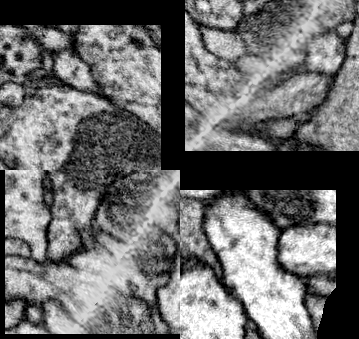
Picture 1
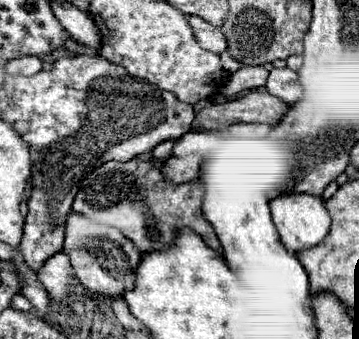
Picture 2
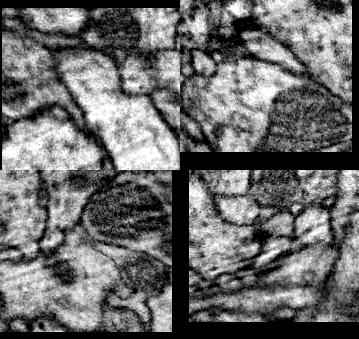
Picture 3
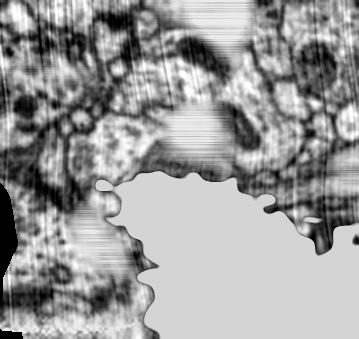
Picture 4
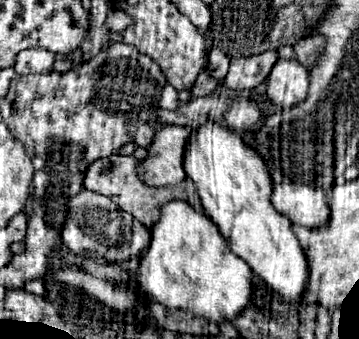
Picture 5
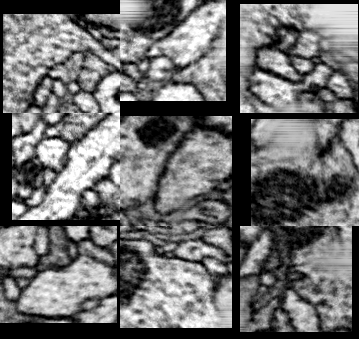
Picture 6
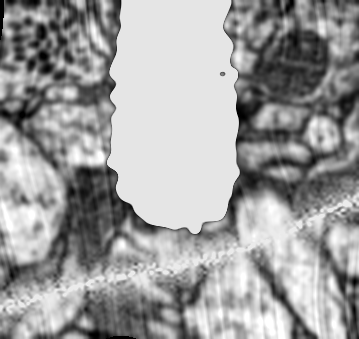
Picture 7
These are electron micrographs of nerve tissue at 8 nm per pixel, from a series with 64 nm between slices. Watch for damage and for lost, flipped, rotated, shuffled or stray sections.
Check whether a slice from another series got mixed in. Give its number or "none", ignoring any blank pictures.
6

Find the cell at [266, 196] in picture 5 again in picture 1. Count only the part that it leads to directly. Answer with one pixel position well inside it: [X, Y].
[273, 300]

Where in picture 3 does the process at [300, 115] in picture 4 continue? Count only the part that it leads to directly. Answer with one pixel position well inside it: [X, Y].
[243, 212]

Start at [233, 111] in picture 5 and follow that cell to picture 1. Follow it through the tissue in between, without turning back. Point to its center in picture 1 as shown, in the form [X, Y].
[282, 129]

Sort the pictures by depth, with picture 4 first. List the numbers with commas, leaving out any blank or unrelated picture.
4, 3, 1, 2, 7, 5

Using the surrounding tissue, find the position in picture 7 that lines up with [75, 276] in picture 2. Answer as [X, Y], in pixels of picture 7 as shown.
[130, 293]

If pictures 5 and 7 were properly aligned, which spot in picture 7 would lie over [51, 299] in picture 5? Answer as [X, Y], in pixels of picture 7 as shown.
[100, 329]

